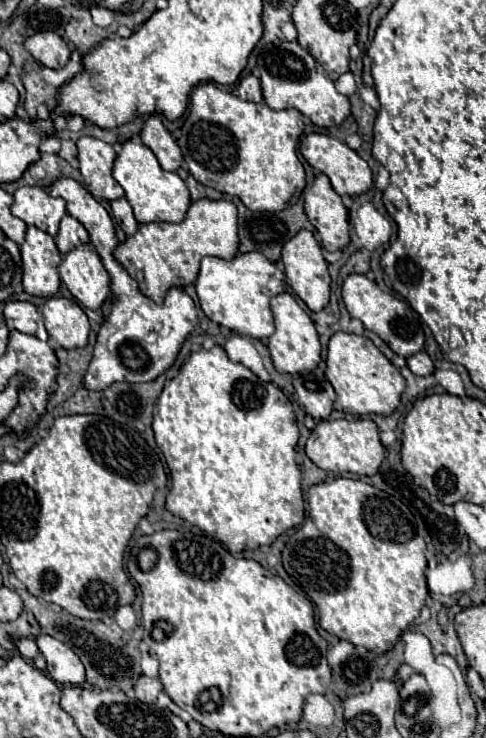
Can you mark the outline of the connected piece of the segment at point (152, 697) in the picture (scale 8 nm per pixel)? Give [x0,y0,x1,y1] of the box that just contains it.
[134,675,162,705]

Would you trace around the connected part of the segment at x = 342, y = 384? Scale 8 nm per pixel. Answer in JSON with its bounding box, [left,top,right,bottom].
[326,331,406,415]

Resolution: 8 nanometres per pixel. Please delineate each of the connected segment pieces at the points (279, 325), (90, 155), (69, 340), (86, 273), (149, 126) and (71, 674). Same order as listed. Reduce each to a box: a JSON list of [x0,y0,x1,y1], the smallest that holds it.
[[268,293,320,373],[76,137,124,201],[42,297,88,349],[58,245,110,309],[140,115,182,171],[36,635,84,685]]

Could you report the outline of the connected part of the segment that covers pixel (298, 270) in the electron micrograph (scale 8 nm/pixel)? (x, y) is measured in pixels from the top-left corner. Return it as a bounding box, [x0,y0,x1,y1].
[282,229,330,311]

